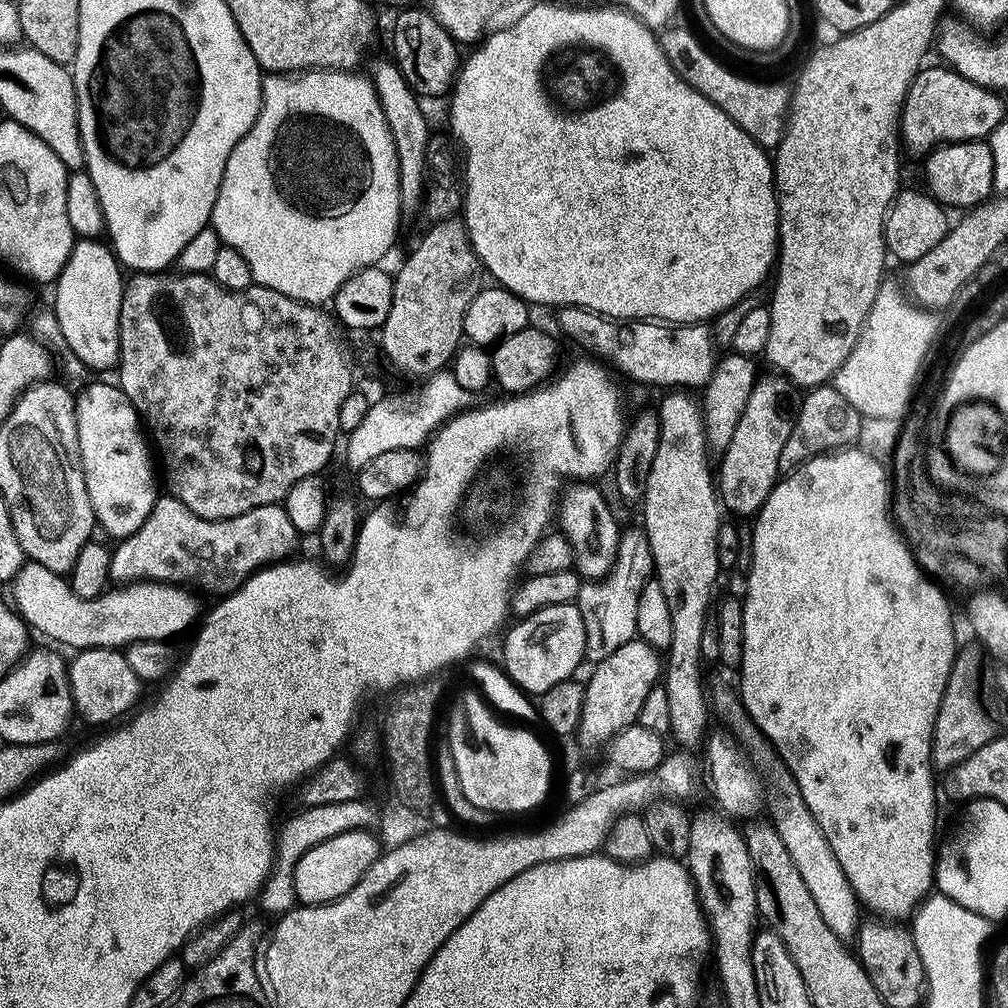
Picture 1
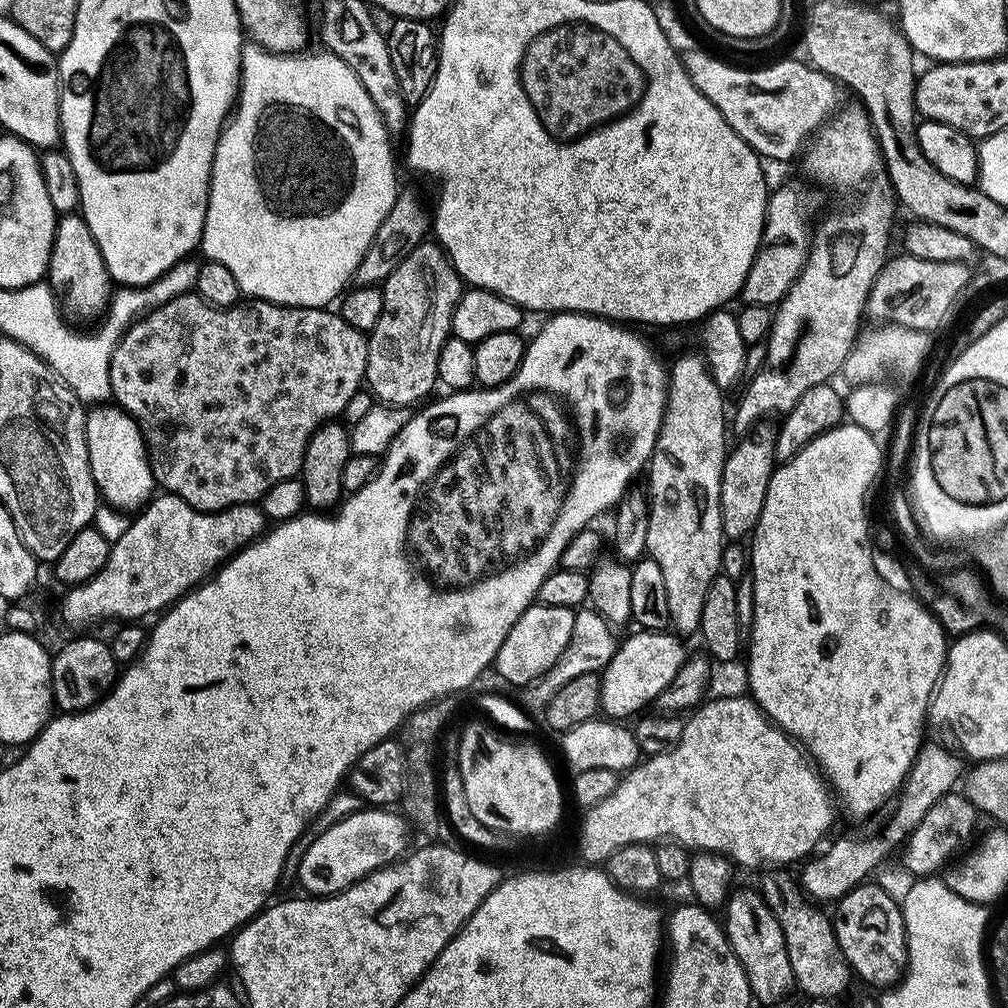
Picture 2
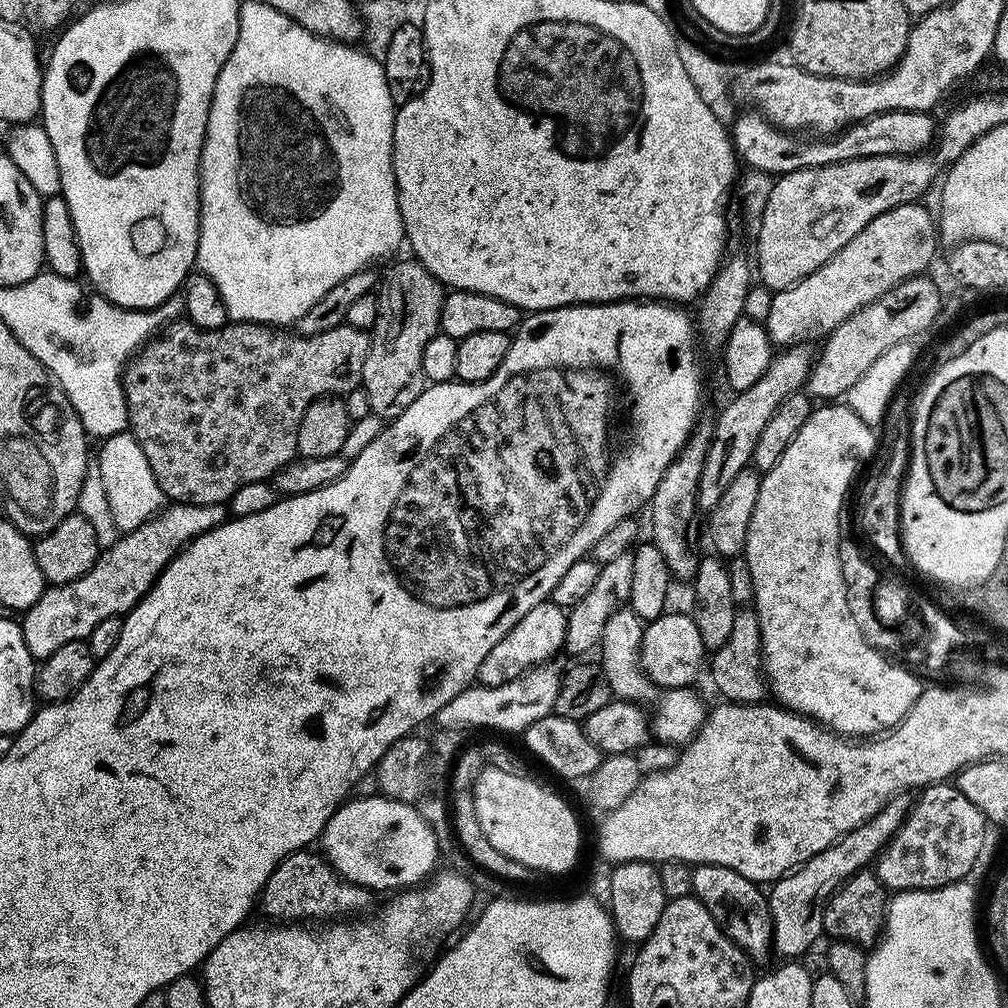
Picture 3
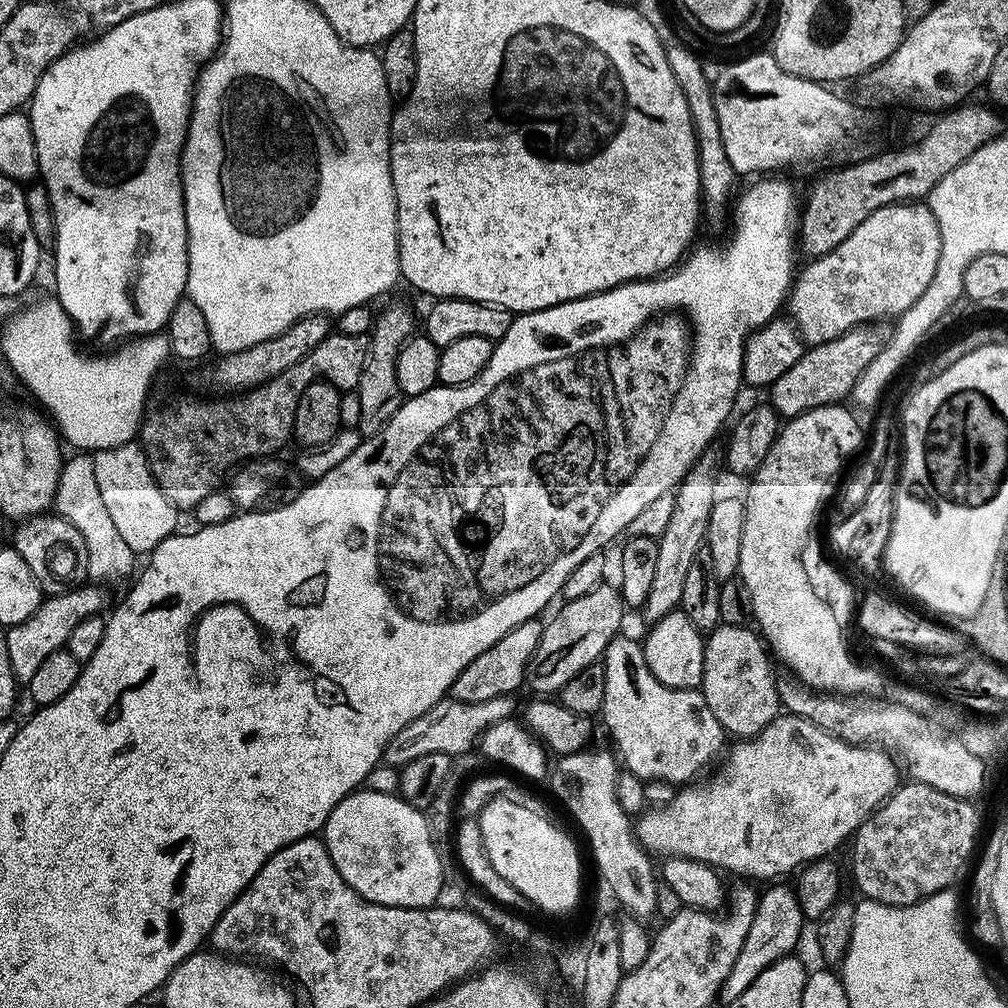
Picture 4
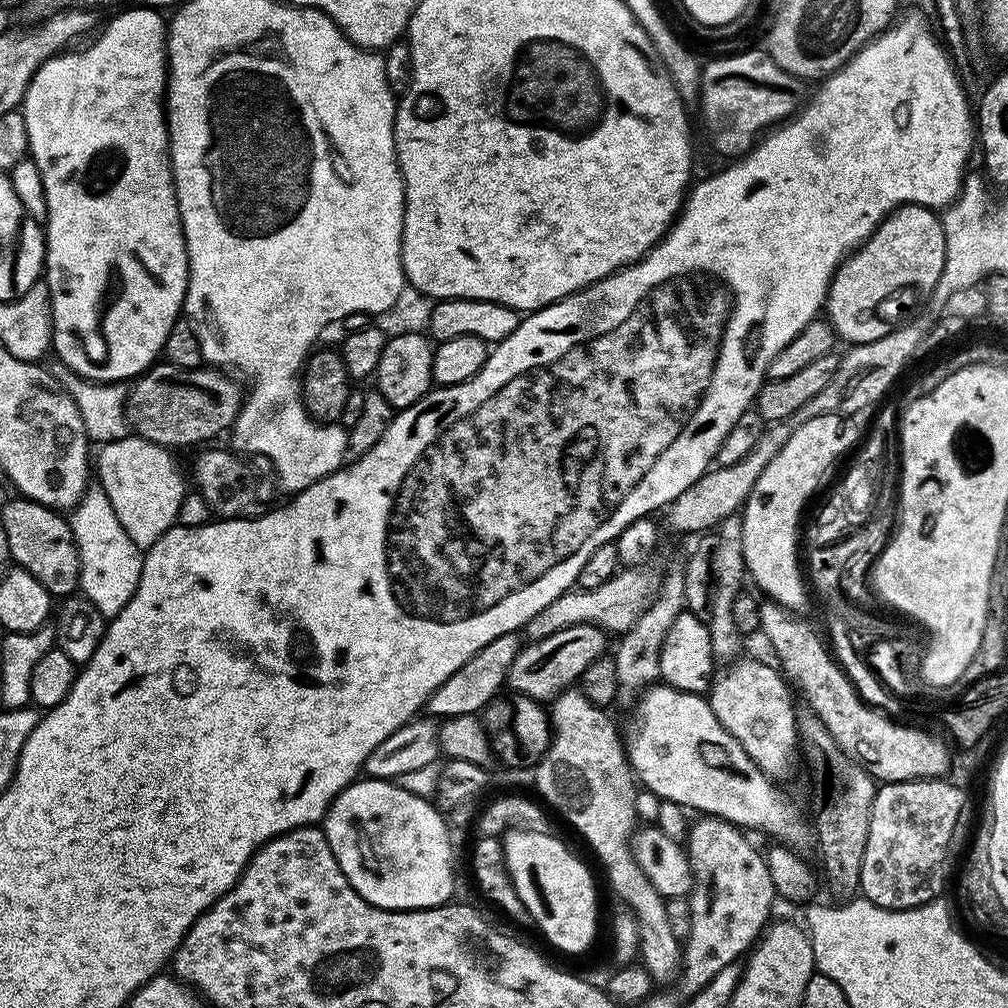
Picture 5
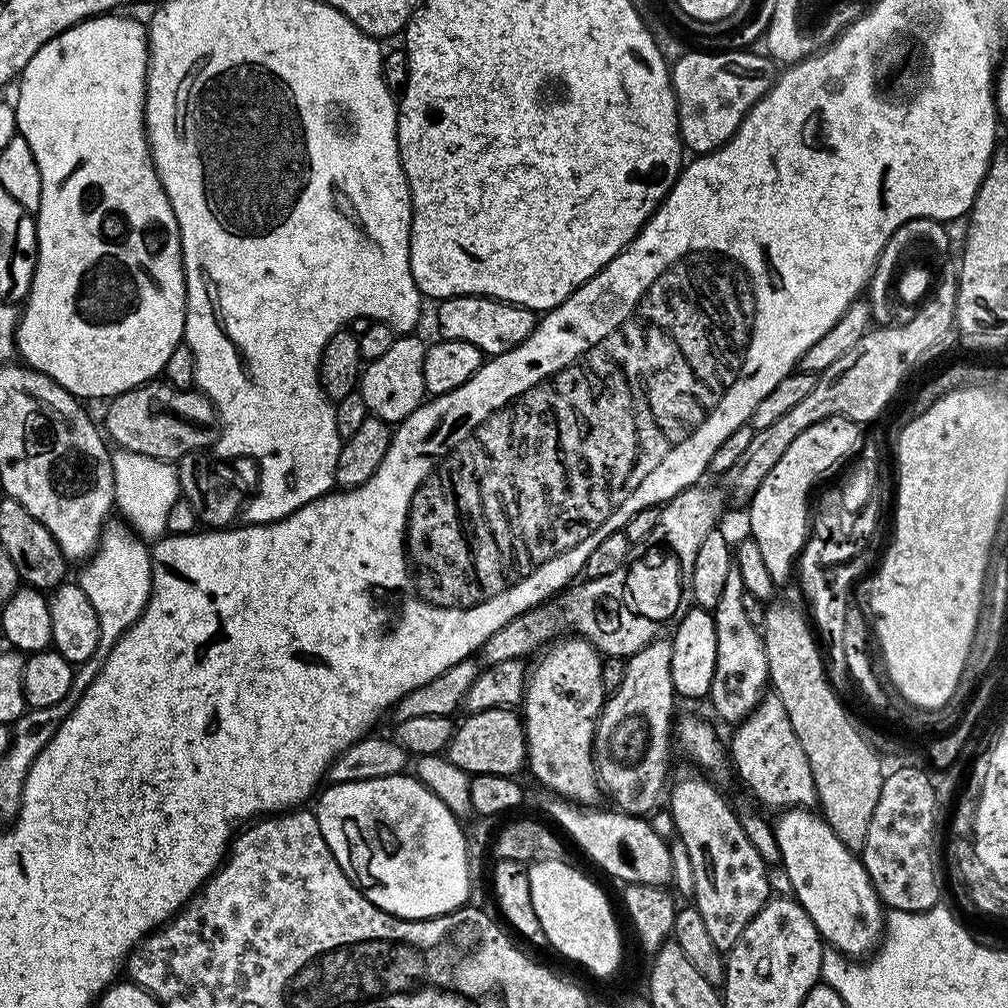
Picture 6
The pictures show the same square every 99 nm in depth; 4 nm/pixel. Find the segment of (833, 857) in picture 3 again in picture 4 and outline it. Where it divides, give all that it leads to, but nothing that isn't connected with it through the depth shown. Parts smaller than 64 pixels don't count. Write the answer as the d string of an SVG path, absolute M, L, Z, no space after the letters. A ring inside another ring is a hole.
M776 882L765 887L768 889L757 899L756 912L752 915L750 930L742 942L742 950L734 962L734 970L726 974L726 982L722 982L720 987L718 1000L721 1005L724 1003L724 1006L731 1006L748 989L750 982L754 982L754 978L762 974L762 970L766 970L774 962L797 951L800 935L804 932L805 917L801 913L800 902L795 891L791 887L783 888L780 884L783 883Z

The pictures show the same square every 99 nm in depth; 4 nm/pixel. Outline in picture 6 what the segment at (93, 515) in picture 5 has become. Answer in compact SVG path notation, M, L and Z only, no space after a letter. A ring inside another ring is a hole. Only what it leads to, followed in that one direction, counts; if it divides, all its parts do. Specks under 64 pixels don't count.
M109 519L104 525L104 533L100 535L99 548L81 568L84 569L80 572L78 583L82 590L86 590L86 598L90 598L90 603L94 605L94 614L98 614L100 647L104 650L113 648L120 635L143 614L144 607L152 597L152 557L149 545L137 536L123 519Z

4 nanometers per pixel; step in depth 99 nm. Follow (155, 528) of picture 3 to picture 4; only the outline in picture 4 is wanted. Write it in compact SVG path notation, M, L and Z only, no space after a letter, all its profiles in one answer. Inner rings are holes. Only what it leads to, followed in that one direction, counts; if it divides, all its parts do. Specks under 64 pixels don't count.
M73 586L67 590L57 591L49 598L41 599L38 610L26 618L26 622L11 625L7 629L8 657L12 663L12 671L15 672L17 681L26 682L42 666L46 658L50 658L52 652L59 652L67 645L68 638L74 626L86 618L97 615L104 604L104 596L96 588L84 588L85 586Z

